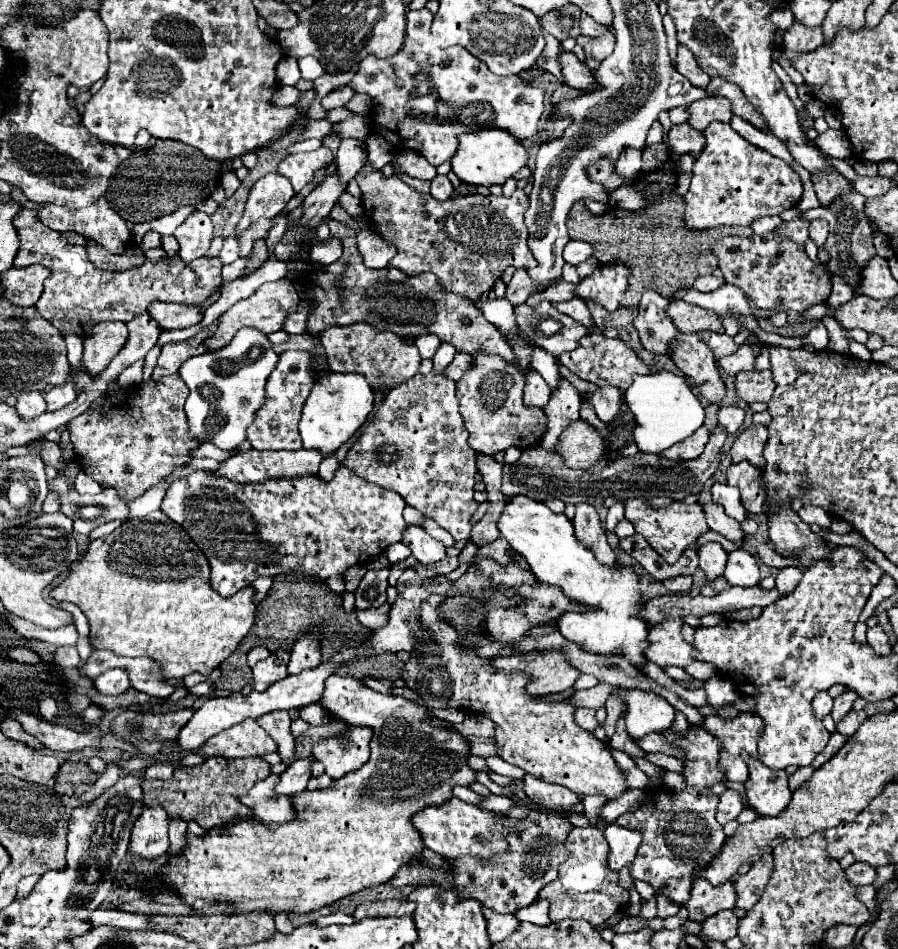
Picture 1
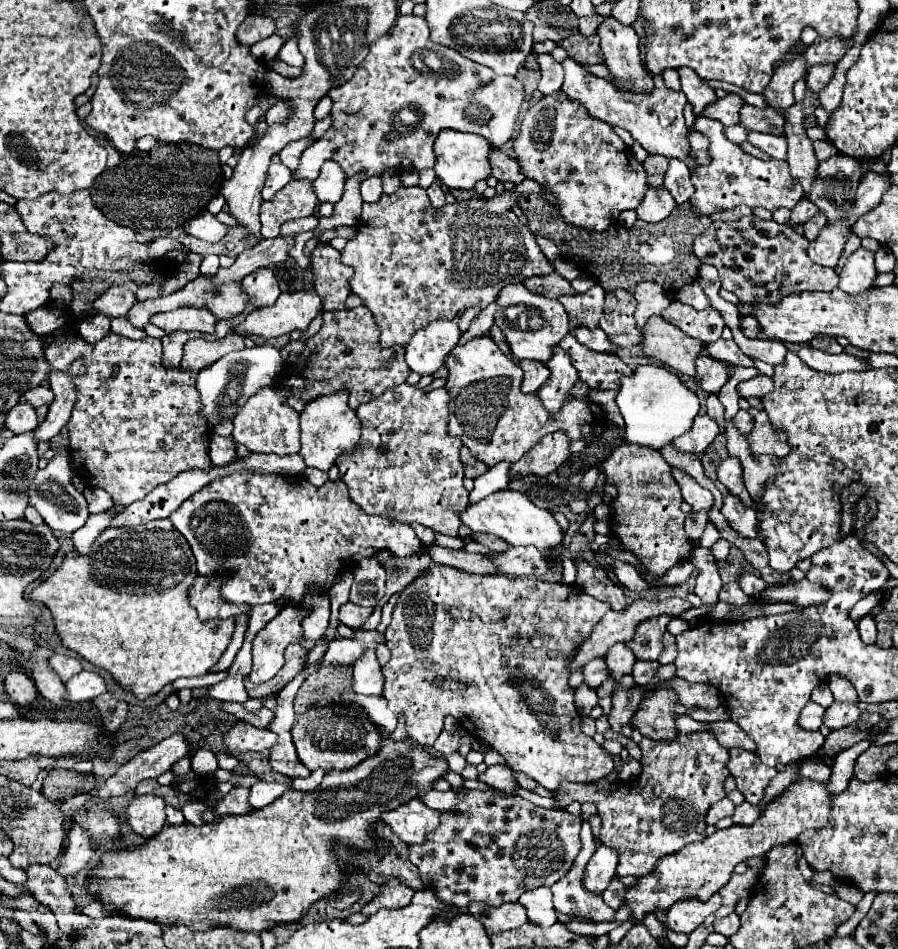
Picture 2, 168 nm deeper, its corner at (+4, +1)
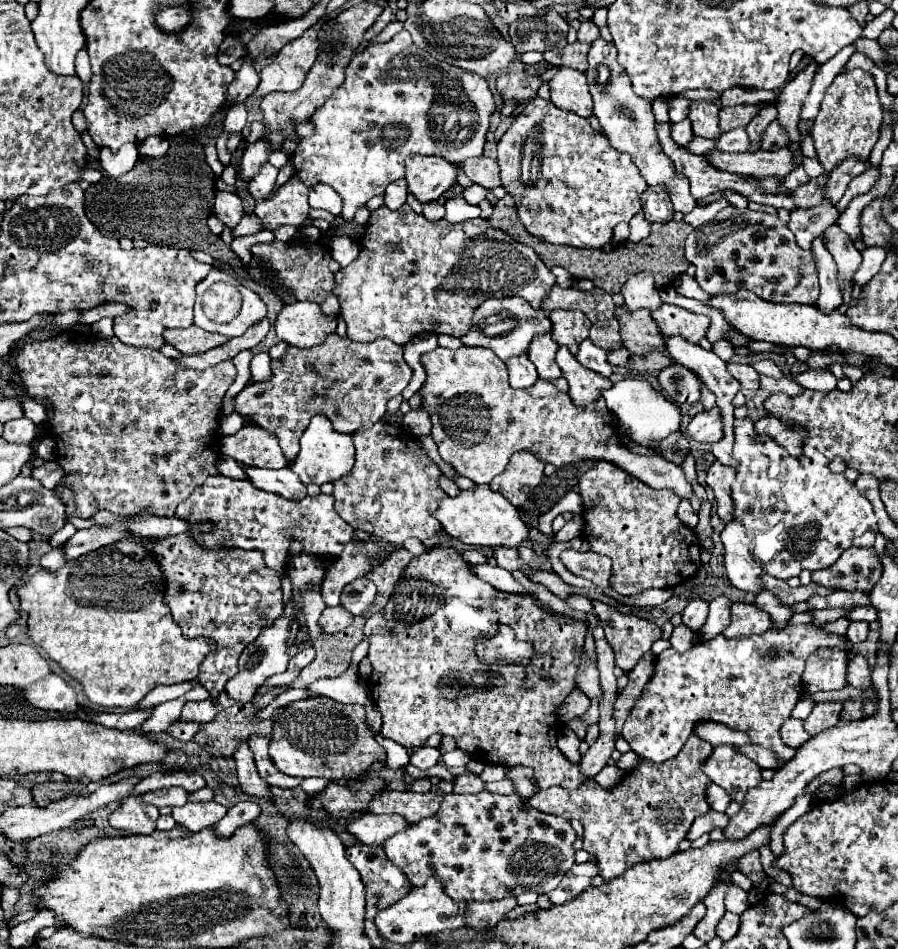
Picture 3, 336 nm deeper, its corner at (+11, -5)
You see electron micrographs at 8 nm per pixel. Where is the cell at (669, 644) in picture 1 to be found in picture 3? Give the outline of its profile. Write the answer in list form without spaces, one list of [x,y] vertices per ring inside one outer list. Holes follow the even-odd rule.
[[[591,600],[591,604],[603,622],[605,638],[615,652],[615,664],[623,670],[633,670],[643,654],[651,650],[653,642],[661,638],[661,628],[651,620],[621,614],[601,600]]]

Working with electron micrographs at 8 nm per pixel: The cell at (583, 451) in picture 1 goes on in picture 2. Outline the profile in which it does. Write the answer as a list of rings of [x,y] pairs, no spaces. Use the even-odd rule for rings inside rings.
[[[552,432],[544,436],[536,446],[524,454],[522,460],[510,464],[510,480],[520,476],[548,476],[568,460],[570,440],[564,432]]]

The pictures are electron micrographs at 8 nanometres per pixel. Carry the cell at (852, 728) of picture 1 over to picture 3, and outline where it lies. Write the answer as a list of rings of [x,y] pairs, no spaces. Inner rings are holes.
[[[817,702],[813,712],[809,714],[809,718],[805,720],[805,730],[811,736],[815,736],[817,732],[823,732],[823,730],[837,726],[841,710],[843,710],[841,702]]]

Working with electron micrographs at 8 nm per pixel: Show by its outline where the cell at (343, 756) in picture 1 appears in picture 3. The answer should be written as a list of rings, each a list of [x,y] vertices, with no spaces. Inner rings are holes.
[[[307,698],[287,704],[275,714],[269,756],[287,776],[349,780],[365,774],[373,762],[385,756],[385,750],[367,724],[365,706],[341,704],[331,698]]]

